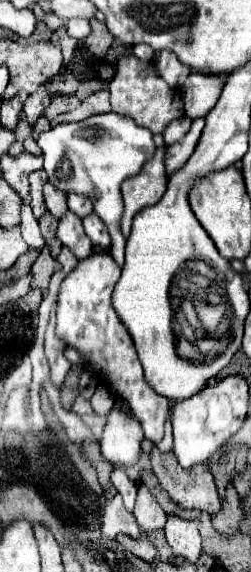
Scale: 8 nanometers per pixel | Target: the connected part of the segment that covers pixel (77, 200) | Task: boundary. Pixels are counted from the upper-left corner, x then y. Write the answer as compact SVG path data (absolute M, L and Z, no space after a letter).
M69 193L67 201L69 201L69 209L71 209L75 215L79 215L81 219L83 219L83 217L87 217L87 215L93 211L93 203L91 203L91 199L89 199L87 195Z

